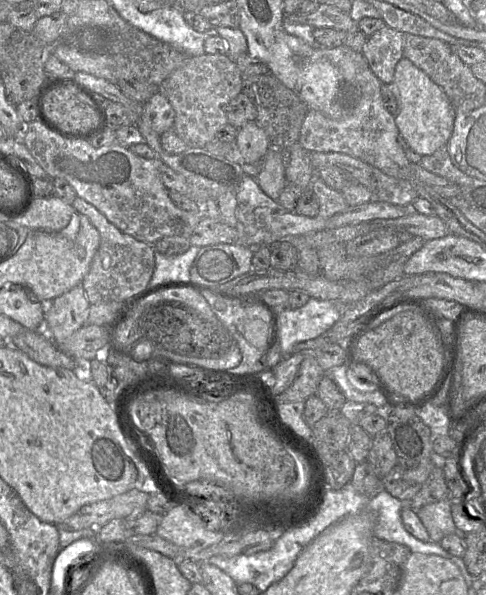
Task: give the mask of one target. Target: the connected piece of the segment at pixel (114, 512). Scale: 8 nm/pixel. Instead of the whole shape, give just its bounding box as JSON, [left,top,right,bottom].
[54,488,149,549]

